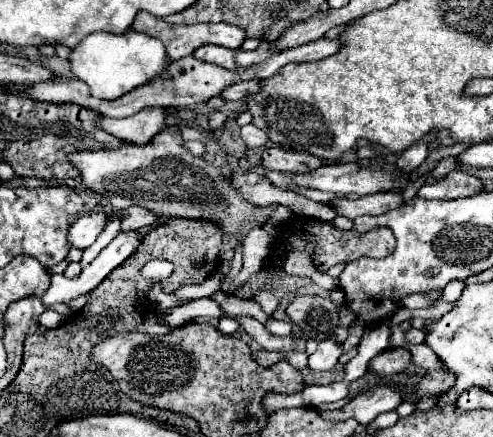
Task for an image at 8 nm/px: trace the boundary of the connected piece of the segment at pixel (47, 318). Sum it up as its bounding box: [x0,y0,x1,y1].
[39,309,63,327]

